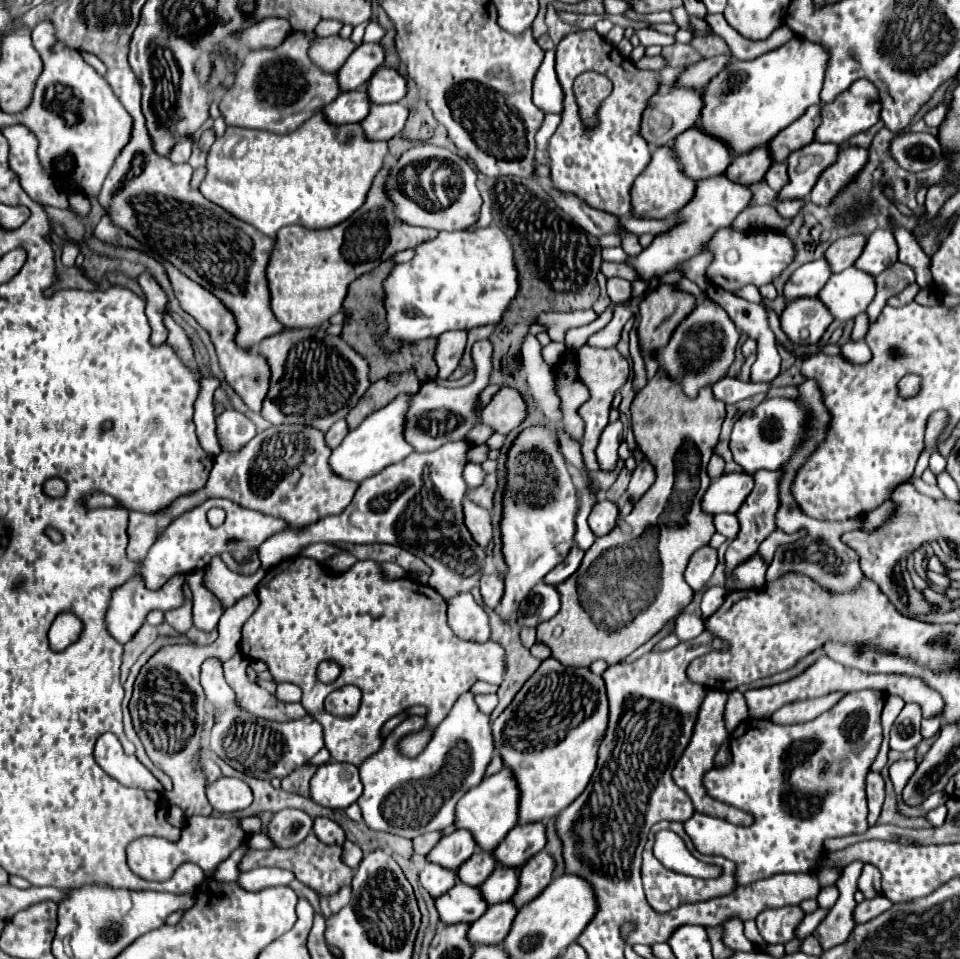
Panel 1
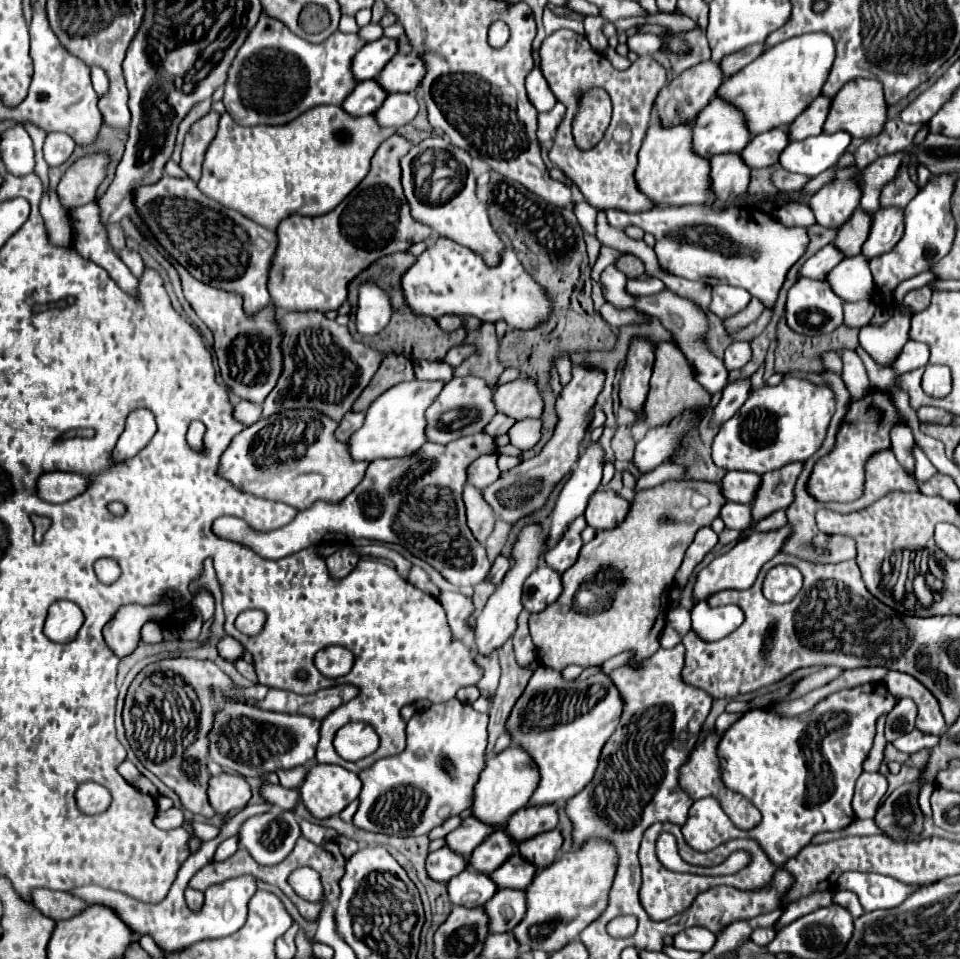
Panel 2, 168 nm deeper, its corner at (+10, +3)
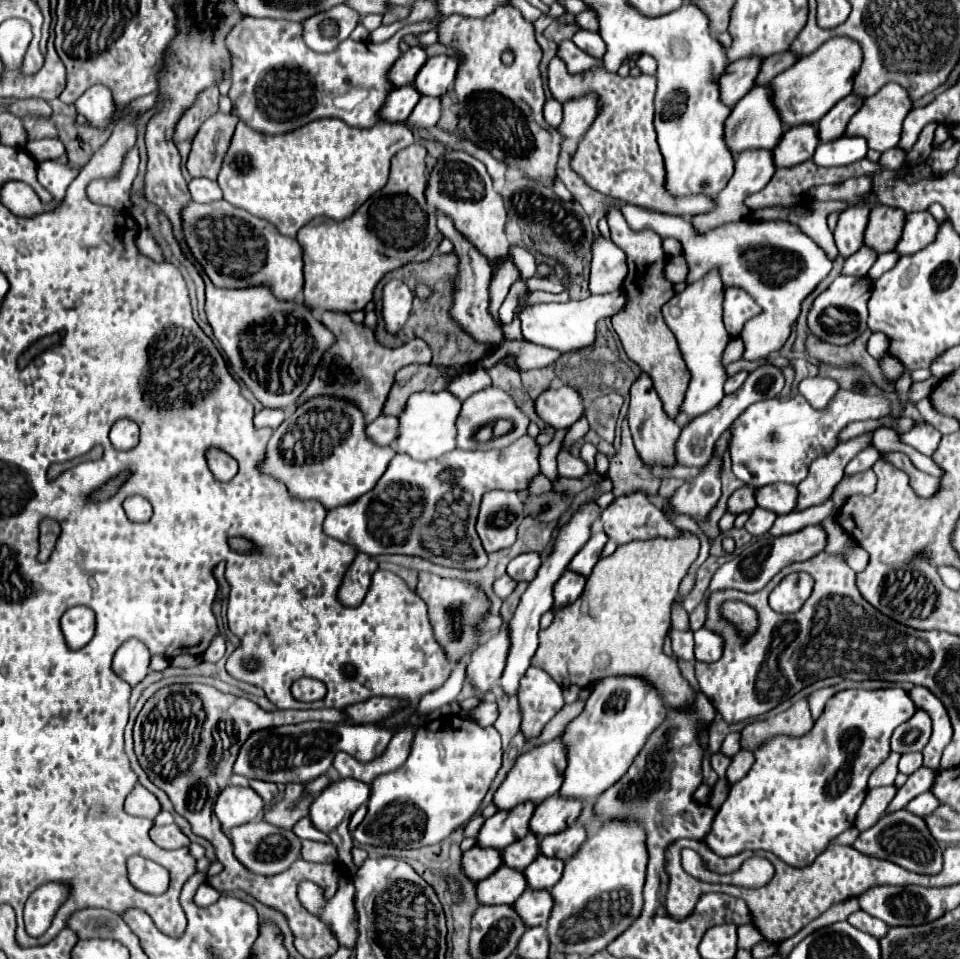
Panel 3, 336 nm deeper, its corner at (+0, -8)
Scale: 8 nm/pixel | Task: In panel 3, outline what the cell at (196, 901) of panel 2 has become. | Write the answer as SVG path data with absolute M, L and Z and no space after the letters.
M204 882L204 884L200 884L200 888L196 890L194 902L196 902L198 906L210 906L210 904L214 904L218 898L220 898L220 892L214 890L212 886L208 886L208 884Z

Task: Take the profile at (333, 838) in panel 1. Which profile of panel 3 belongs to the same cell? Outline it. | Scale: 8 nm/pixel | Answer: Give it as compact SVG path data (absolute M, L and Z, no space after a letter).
M302 840L300 856L306 862L336 862L338 860L336 848L332 844L322 844L312 840Z

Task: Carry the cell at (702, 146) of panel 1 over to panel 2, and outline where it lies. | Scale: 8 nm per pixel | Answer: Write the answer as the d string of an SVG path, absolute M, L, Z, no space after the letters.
M712 99L692 123L694 151L704 159L722 153L740 153L748 141L742 115L722 99Z

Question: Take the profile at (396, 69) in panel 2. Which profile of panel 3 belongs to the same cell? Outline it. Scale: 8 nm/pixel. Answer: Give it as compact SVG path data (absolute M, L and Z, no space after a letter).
M434 56L428 58L424 68L418 72L414 86L424 96L444 96L454 84L458 70L458 60L454 56Z

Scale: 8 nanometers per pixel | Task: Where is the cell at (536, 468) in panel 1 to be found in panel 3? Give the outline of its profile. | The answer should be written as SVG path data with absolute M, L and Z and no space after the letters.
M502 630L496 636L490 636L466 662L466 678L478 692L478 700L484 698L484 694L500 680L500 674L504 670L504 662L508 656L508 632Z

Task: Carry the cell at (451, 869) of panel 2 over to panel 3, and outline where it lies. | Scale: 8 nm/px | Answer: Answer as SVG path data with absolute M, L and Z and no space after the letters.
M472 846L468 852L464 852L462 866L472 880L480 882L482 878L488 878L488 874L492 874L500 868L500 864L502 864L500 854L502 854L500 850Z

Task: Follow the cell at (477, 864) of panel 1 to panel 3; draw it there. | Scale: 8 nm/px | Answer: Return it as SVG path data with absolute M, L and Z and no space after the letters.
M528 832L520 842L514 842L512 846L508 846L502 852L502 860L506 866L514 868L514 870L524 870L528 864L534 862L536 854L538 854L538 836Z

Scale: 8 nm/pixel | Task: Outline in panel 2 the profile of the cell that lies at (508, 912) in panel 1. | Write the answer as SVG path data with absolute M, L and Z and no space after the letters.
M498 889L494 899L484 905L486 915L490 915L490 933L512 931L524 917L526 903L524 891Z

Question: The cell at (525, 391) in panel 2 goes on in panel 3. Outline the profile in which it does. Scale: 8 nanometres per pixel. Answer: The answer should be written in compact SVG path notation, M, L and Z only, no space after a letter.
M572 386L546 388L536 400L538 416L552 428L568 428L584 416L584 400Z

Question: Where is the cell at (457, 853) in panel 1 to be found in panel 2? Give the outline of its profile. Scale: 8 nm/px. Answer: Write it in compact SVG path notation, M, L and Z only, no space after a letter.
M470 815L470 817L462 819L458 829L454 829L450 835L444 837L444 841L446 841L444 847L450 847L452 851L458 851L458 855L468 859L468 855L474 851L474 847L478 847L484 841L484 837L488 837L492 831L494 831L494 827L480 823L478 819L474 819Z

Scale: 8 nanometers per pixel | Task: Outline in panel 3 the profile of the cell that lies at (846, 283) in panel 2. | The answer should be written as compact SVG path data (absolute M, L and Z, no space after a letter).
M896 250L880 254L880 256L878 256L878 260L876 260L876 264L870 268L870 272L868 272L868 278L870 278L870 280L876 280L876 278L880 278L880 274L884 274L884 272L888 272L892 266L896 266L898 258L900 258L900 254L896 254Z

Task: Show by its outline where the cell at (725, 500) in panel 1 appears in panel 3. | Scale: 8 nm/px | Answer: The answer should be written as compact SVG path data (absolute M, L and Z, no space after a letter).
M764 486L756 490L756 502L760 508L774 510L776 514L788 514L796 508L796 486Z

